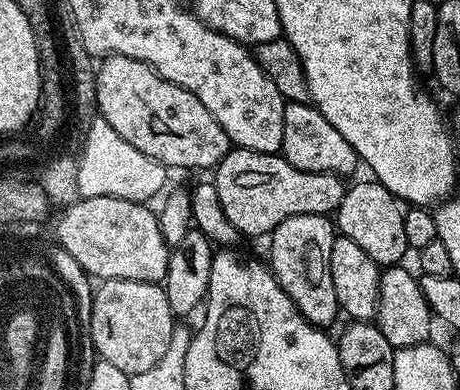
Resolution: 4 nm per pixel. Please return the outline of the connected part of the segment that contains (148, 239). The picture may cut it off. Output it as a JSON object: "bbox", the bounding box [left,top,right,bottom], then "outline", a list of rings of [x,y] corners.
{"bbox":[54,197,170,282],"outline":[[[85,197],[76,200],[56,221],[54,241],[65,248],[92,279],[104,281],[151,281],[163,282],[168,270],[170,246],[160,233],[159,219],[155,212],[148,210],[147,204],[127,201],[117,197]]]}

